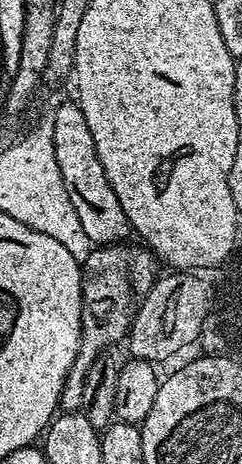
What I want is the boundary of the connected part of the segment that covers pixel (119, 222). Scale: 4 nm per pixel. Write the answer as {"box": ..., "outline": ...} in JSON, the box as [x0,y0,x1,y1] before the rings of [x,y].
{"box":[53,102,132,246],"outline":[[[75,102],[56,107],[54,113],[53,149],[82,229],[95,246],[126,241],[132,235],[131,223],[125,218],[125,210],[121,210],[121,202],[117,202],[117,194],[113,194],[113,186],[109,186],[109,178],[105,178],[105,166],[97,158],[97,146],[93,146],[85,114]]]}

